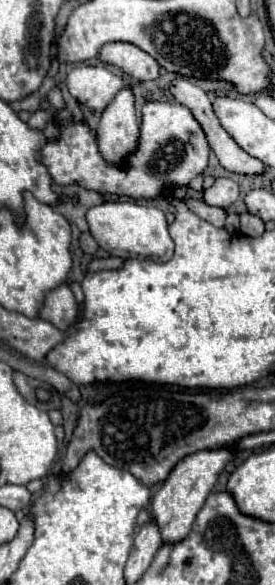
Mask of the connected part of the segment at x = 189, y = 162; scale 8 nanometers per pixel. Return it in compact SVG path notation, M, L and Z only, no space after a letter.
M148 100L142 108L142 132L136 152L128 158L126 168L110 166L98 152L96 136L86 124L74 124L68 110L62 110L56 118L62 126L58 140L48 142L42 148L42 162L48 166L50 176L56 184L64 186L70 182L80 182L84 188L98 190L104 194L130 196L136 200L162 198L164 186L174 186L174 194L184 198L188 182L198 174L204 174L208 166L210 146L198 120L192 116L184 104L156 102Z

